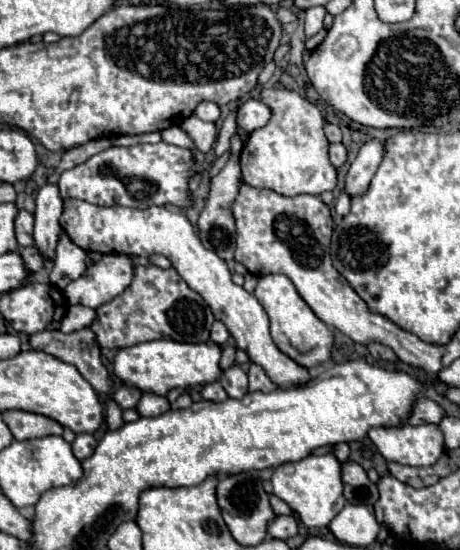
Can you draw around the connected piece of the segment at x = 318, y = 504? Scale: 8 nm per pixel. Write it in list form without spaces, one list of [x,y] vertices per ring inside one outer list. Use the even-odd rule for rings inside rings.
[[[332,454],[306,456],[298,462],[286,462],[274,468],[272,474],[274,494],[284,500],[306,528],[324,528],[344,508],[340,462]]]

